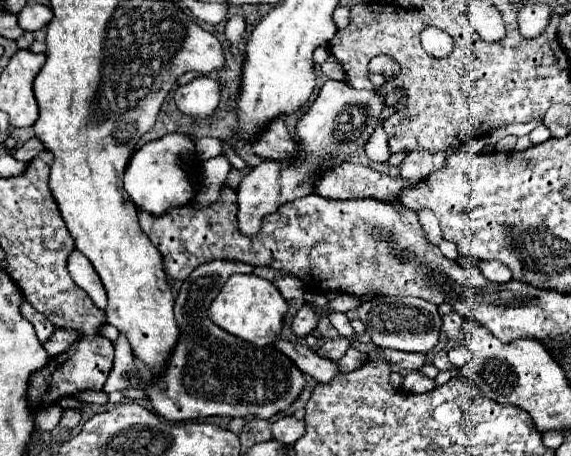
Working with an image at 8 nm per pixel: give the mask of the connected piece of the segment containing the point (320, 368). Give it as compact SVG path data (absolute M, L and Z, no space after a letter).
M275 340L271 346L281 350L285 356L289 356L289 360L295 362L295 366L299 366L299 370L303 374L313 376L317 382L331 382L339 374L333 360L321 358L309 346L293 344L289 340Z

